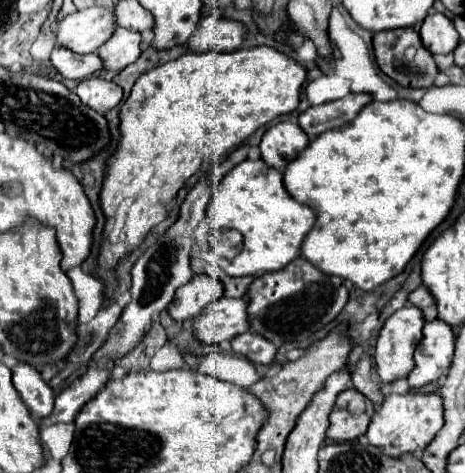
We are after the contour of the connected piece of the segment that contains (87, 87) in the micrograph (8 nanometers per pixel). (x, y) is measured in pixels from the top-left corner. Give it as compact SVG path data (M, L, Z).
M90 77L90 79L84 79L78 83L76 95L90 109L94 109L98 113L106 113L122 101L122 87L118 87L112 81L104 81L100 77Z

